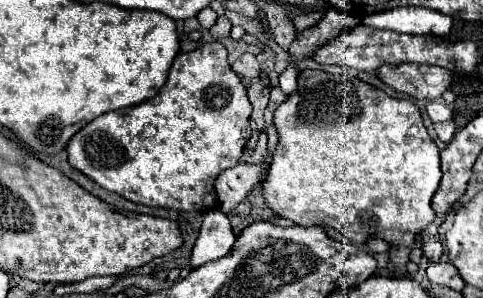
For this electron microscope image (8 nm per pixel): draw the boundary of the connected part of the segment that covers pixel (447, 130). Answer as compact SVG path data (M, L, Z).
M451 120L441 122L441 124L435 124L435 132L437 132L437 138L439 138L441 142L449 144L451 138L453 138L453 134L455 134L455 124L453 124Z

